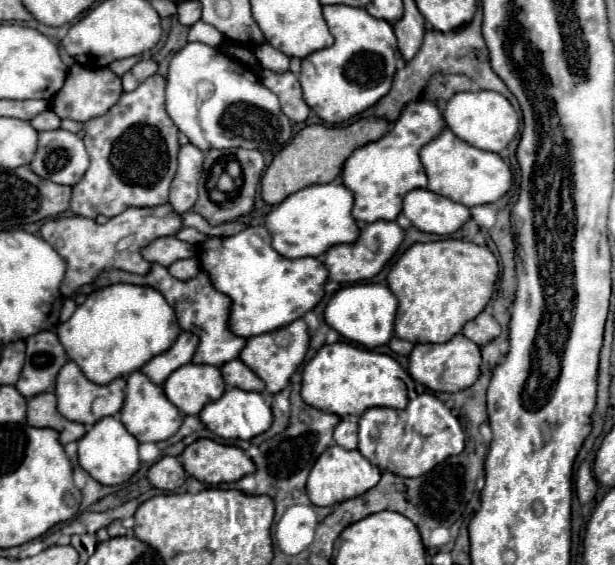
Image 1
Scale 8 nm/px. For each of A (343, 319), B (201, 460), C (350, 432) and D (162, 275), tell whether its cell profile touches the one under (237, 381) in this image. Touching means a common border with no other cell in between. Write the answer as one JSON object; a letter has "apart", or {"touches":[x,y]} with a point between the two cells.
{"A":"apart","B":"apart","C":"apart","D":{"touches":[228,361]}}

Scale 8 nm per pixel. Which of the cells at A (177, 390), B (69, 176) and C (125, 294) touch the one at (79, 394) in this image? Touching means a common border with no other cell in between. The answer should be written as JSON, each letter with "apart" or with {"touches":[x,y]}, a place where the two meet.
{"A":"apart","B":"apart","C":{"touches":[90,379]}}

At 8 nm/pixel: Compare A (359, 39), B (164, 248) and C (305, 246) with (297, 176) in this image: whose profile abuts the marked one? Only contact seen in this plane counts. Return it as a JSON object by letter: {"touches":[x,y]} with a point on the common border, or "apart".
{"A":{"touches":[331,124]},"B":"apart","C":{"touches":[305,187]}}

